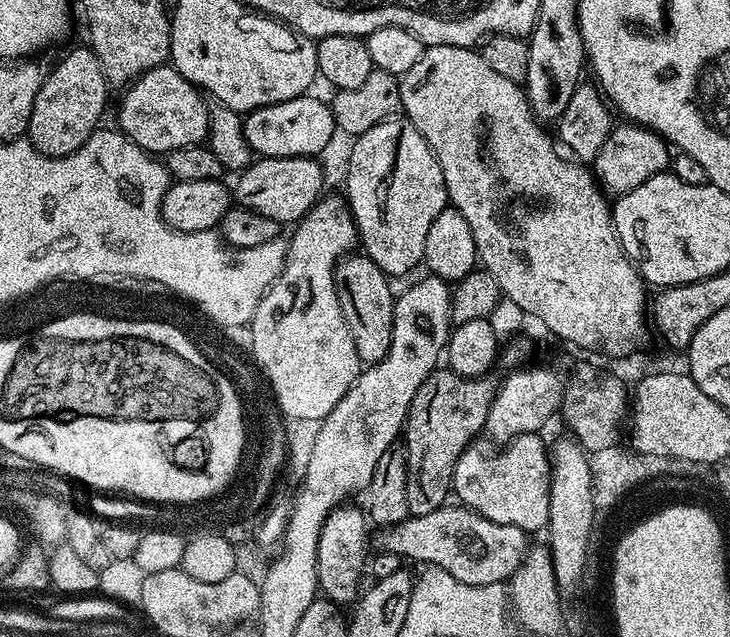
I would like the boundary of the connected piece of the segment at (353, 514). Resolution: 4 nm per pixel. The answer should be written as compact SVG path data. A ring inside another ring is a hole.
M352 502L341 504L326 518L318 534L318 558L316 559L318 588L323 599L330 600L339 606L351 605L357 599L362 588L360 571L363 568L365 571L370 560L368 528L370 529L368 517L359 506Z

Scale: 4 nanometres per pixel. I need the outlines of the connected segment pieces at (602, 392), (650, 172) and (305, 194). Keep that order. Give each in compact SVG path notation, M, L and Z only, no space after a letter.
M588 368L585 372L580 372L576 377L567 381L564 389L564 401L560 403L559 415L564 416L564 424L569 433L580 441L580 445L585 452L591 453L596 450L605 450L617 446L620 441L620 423L625 423L630 412L630 392L624 389L624 384L616 376L611 376L608 372L595 372Z
M620 122L613 127L606 142L602 142L602 150L598 150L594 161L594 175L605 193L619 198L665 171L670 164L668 151L670 145L659 132L643 128L640 124Z
M266 156L253 159L247 168L239 173L234 184L234 200L239 207L262 214L281 226L295 225L306 215L316 201L321 199L324 188L324 172L319 159L311 156L278 158Z

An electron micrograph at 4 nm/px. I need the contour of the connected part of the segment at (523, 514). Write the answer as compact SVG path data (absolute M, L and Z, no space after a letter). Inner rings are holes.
M535 432L522 434L511 440L509 444L503 445L497 451L500 453L493 460L486 449L469 446L454 466L450 488L455 499L471 512L482 514L482 518L502 522L506 526L518 526L523 532L529 534L535 534L539 528L540 531L547 529L550 514L550 490L552 489L552 461L549 449L539 440L540 438Z

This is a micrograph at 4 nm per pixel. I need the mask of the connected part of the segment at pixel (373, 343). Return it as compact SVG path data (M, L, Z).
M349 254L336 266L336 293L342 306L342 318L346 318L350 338L354 338L354 350L364 366L382 362L390 350L394 291L388 284L391 284L389 277L371 258L363 254Z

